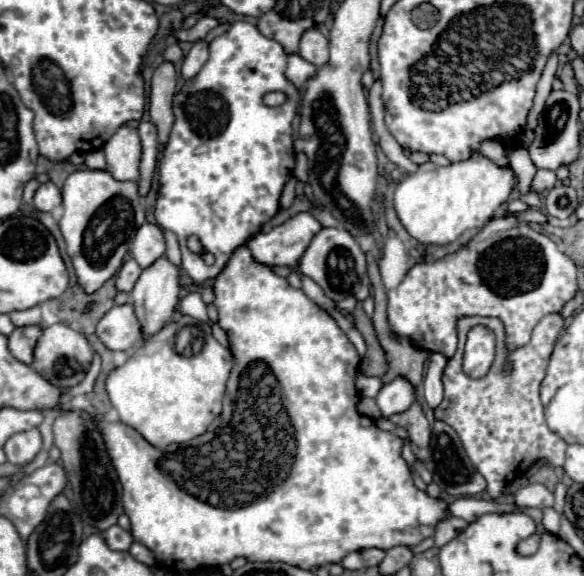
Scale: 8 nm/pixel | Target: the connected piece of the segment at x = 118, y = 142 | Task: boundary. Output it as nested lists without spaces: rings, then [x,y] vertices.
[[[120,126],[116,134],[104,144],[108,172],[116,180],[136,180],[140,176],[140,156],[142,156],[142,144],[138,130],[132,126]]]

